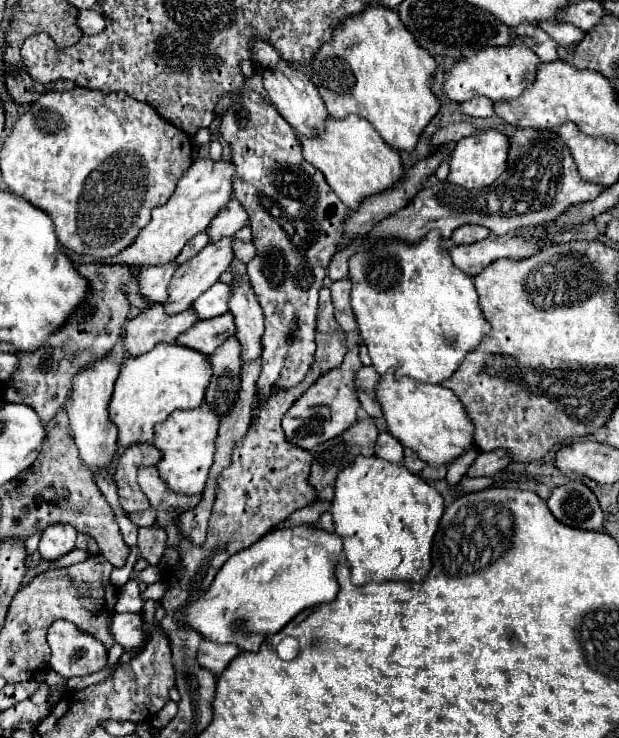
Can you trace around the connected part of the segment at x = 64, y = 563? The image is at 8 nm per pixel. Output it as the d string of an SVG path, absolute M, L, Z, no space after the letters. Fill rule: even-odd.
M73 549L73 551L69 551L69 555L63 555L63 559L53 561L51 567L69 567L69 565L75 565L75 563L85 561L87 557L89 557L87 555L87 549Z

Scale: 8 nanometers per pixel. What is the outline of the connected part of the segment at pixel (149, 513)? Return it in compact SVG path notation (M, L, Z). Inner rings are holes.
M147 509L147 511L131 513L129 519L131 519L137 527L149 527L149 525L155 523L155 511L153 511L153 509Z

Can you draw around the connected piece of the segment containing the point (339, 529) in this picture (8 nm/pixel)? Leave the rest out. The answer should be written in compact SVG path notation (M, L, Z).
M377 457L355 459L335 483L335 495L331 499L329 513L333 515L335 535L343 539L343 553L351 569L351 583L365 585L371 581L423 581L431 569L431 543L443 515L441 493L411 473L403 463L389 463Z

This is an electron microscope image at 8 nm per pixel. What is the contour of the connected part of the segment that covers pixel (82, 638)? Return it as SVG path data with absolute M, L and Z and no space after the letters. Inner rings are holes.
M55 621L47 641L53 651L49 667L65 679L97 673L107 663L105 647L93 635L77 631L69 621Z

